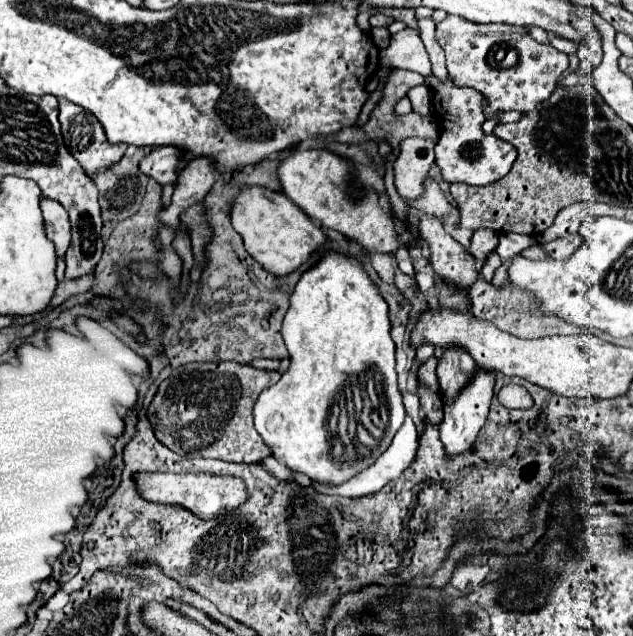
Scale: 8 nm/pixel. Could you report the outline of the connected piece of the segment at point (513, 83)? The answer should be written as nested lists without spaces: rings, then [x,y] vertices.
[[[446,16],[436,26],[436,40],[446,52],[446,66],[448,66],[448,74],[452,76],[452,82],[462,88],[464,86],[474,88],[486,98],[488,104],[484,108],[486,108],[488,120],[492,120],[498,112],[508,112],[508,110],[516,110],[522,114],[532,112],[538,104],[550,98],[550,94],[556,88],[558,76],[568,68],[566,54],[558,52],[550,44],[538,44],[526,34],[524,28],[522,32],[516,32],[516,30],[518,30],[516,26],[508,26],[508,24],[474,24],[460,16]]]

